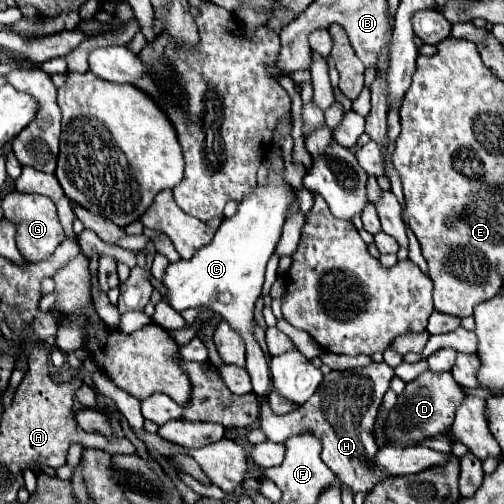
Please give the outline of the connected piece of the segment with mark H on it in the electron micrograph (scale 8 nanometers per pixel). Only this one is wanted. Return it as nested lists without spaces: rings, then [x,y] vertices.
[[[372,362],[366,368],[344,370],[344,372],[332,370],[330,374],[324,376],[314,396],[294,412],[278,416],[270,410],[264,398],[262,412],[260,412],[260,428],[272,442],[284,442],[296,434],[314,434],[322,442],[322,452],[320,452],[322,460],[340,478],[340,482],[344,486],[350,486],[354,494],[360,490],[370,492],[380,480],[388,476],[378,472],[374,464],[374,454],[378,452],[378,446],[374,442],[372,426],[376,420],[382,396],[390,388],[392,376],[394,376],[394,370],[386,362],[380,362],[380,364]]]

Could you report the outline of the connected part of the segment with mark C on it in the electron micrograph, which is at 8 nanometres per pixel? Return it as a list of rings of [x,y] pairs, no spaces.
[[[282,172],[272,174],[266,186],[258,186],[254,194],[246,196],[246,200],[238,204],[236,216],[226,218],[220,224],[208,246],[202,246],[190,260],[170,262],[162,280],[166,288],[164,300],[168,300],[176,312],[194,306],[208,306],[242,336],[246,342],[246,370],[252,378],[254,394],[258,396],[266,396],[270,390],[270,368],[266,356],[254,340],[254,304],[264,284],[266,264],[274,254],[274,246],[286,222],[290,202],[286,186],[288,182],[284,182]]]

